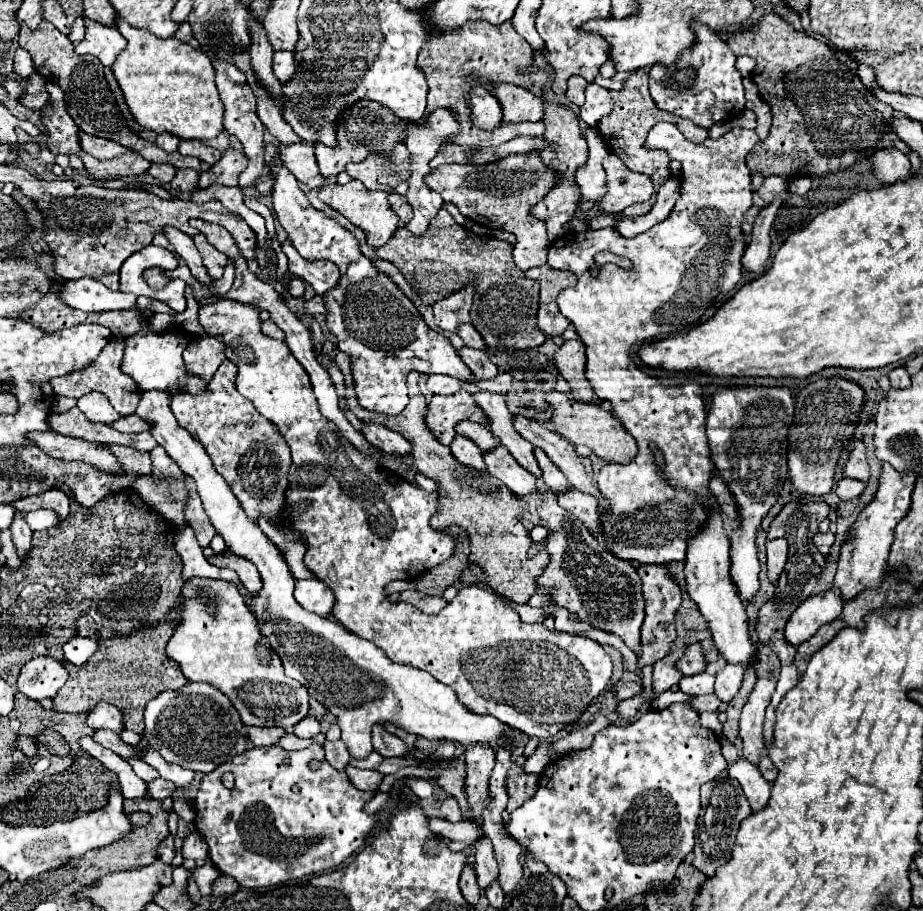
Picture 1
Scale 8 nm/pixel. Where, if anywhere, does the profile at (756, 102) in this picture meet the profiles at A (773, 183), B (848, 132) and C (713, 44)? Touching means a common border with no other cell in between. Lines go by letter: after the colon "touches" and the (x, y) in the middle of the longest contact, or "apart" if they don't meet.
A: apart
B: touches (765, 103)
C: touches (744, 92)

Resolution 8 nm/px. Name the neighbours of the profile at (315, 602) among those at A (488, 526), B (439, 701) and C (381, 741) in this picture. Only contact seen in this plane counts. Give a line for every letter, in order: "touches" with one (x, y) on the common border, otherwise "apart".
A: apart
B: touches (302, 605)
C: apart

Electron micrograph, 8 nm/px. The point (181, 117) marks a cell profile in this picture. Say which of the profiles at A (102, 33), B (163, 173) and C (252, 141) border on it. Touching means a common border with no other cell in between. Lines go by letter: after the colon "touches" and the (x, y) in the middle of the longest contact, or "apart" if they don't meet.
A: touches (124, 47)
B: apart
C: touches (219, 95)

